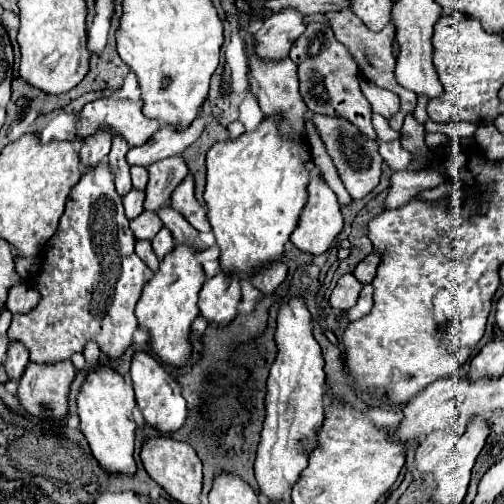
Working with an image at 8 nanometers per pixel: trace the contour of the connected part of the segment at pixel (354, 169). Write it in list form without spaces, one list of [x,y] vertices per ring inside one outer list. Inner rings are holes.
[[[314,115],[314,125],[320,131],[320,137],[340,173],[340,179],[344,183],[344,187],[348,189],[348,193],[352,195],[352,199],[362,199],[366,197],[380,181],[380,167],[382,167],[382,157],[378,153],[378,143],[374,143],[372,139],[368,139],[366,135],[362,135],[352,123],[348,123],[346,119],[336,119],[336,117],[324,117],[324,115]]]

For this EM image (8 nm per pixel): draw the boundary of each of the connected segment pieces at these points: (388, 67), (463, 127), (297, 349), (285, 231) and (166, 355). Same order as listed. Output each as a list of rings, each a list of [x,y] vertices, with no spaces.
[[[340,11],[340,15],[326,15],[330,19],[330,27],[334,27],[334,33],[342,43],[350,49],[352,57],[358,61],[358,67],[362,71],[362,53],[366,55],[366,65],[364,65],[364,77],[372,83],[376,83],[382,89],[390,89],[400,97],[400,109],[398,113],[408,115],[408,111],[414,111],[414,93],[404,89],[402,85],[396,83],[394,79],[394,53],[392,53],[392,23],[388,23],[380,33],[370,31],[352,11]]]
[[[428,120],[425,124],[425,132],[440,132],[444,133],[449,139],[455,140],[462,137],[472,137],[477,126],[468,122],[452,122],[452,123],[437,123]]]
[[[292,297],[280,307],[276,321],[276,347],[278,355],[268,377],[266,419],[254,463],[260,491],[270,501],[280,501],[288,495],[292,483],[308,465],[308,455],[316,447],[316,429],[324,415],[324,359],[320,345],[312,335],[312,313],[304,299]]]
[[[276,115],[264,117],[254,131],[242,133],[236,139],[214,143],[208,151],[204,199],[208,205],[208,219],[216,235],[216,243],[220,247],[220,263],[226,273],[250,275],[252,271],[258,271],[258,267],[280,259],[284,253],[284,245],[296,229],[300,211],[308,201],[306,187],[312,177],[310,171],[316,169],[310,145],[304,139],[286,139],[284,135],[280,135],[280,121],[282,119]]]
[[[178,243],[172,253],[162,259],[160,269],[154,273],[154,279],[144,287],[142,297],[136,305],[138,323],[150,329],[150,343],[154,355],[172,367],[182,367],[190,355],[190,325],[200,313],[198,293],[206,283],[206,273],[200,261],[200,249],[192,245]]]

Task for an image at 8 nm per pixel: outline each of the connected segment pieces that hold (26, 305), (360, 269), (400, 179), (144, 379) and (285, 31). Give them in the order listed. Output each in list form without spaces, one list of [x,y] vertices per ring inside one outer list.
[[[20,281],[16,285],[12,285],[10,293],[8,293],[8,309],[16,315],[16,313],[30,313],[32,305],[36,305],[40,301],[40,293],[28,283],[28,281]]]
[[[368,255],[364,261],[360,261],[360,265],[354,269],[354,275],[364,283],[364,285],[368,285],[372,279],[374,279],[374,275],[376,275],[376,267],[378,267],[378,261],[380,257],[378,255]]]
[[[420,171],[420,173],[394,173],[390,177],[390,189],[384,199],[384,209],[398,209],[406,205],[414,195],[418,195],[422,189],[430,189],[442,183],[442,177],[436,171]]]
[[[136,351],[132,355],[132,367],[130,375],[134,381],[134,391],[136,391],[136,403],[142,407],[144,421],[152,427],[156,427],[160,433],[174,433],[184,425],[186,417],[186,401],[180,393],[180,385],[176,379],[164,369],[164,365],[146,351]]]
[[[294,7],[282,9],[282,11],[266,17],[262,23],[262,29],[256,31],[256,39],[260,39],[260,55],[288,55],[292,43],[306,31],[304,19],[306,19],[306,15]]]

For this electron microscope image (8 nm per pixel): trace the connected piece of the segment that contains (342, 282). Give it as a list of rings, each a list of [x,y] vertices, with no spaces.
[[[344,275],[338,279],[338,285],[334,287],[332,295],[330,295],[330,305],[332,309],[338,309],[338,311],[348,311],[350,307],[356,305],[358,301],[358,295],[362,291],[362,283],[352,275]]]

